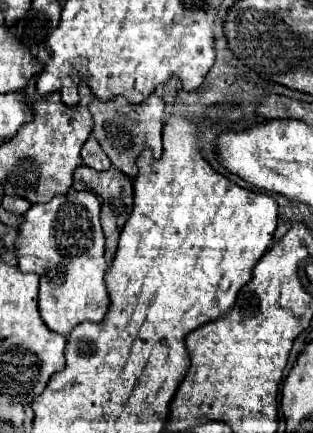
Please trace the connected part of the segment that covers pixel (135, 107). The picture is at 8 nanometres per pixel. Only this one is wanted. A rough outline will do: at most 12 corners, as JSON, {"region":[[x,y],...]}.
{"region":[[94,96],[92,136],[112,164],[134,178],[148,146],[162,154],[166,104]]}

